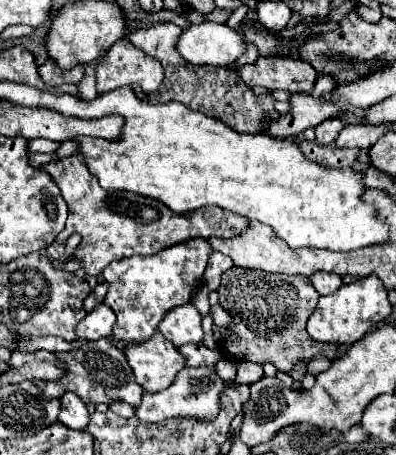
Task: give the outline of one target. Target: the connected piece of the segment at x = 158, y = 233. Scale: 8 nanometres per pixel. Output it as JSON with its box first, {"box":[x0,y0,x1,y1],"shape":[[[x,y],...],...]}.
{"box":[40,155,248,275],"shape":[[[70,155],[60,161],[50,161],[40,169],[52,177],[52,181],[60,187],[64,201],[68,203],[64,235],[58,235],[56,241],[46,249],[46,253],[50,259],[66,263],[66,241],[70,235],[78,233],[82,241],[74,249],[74,259],[82,261],[82,269],[86,271],[86,275],[100,275],[110,261],[132,255],[154,255],[170,245],[194,237],[208,239],[214,235],[228,239],[236,233],[242,233],[248,225],[244,217],[220,207],[202,207],[192,213],[178,215],[176,219],[166,205],[160,205],[160,201],[138,197],[136,193],[108,193],[106,189],[100,189],[96,177],[88,175],[88,167],[78,155]]]}

